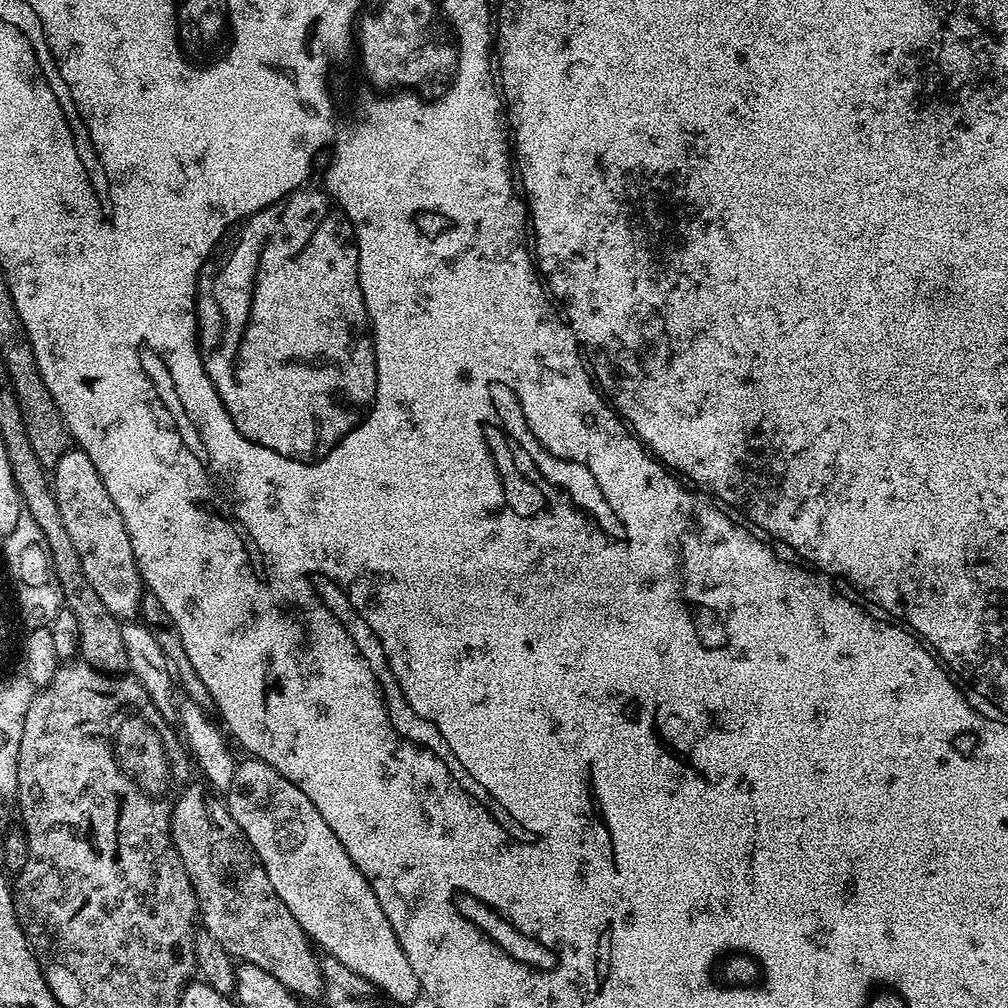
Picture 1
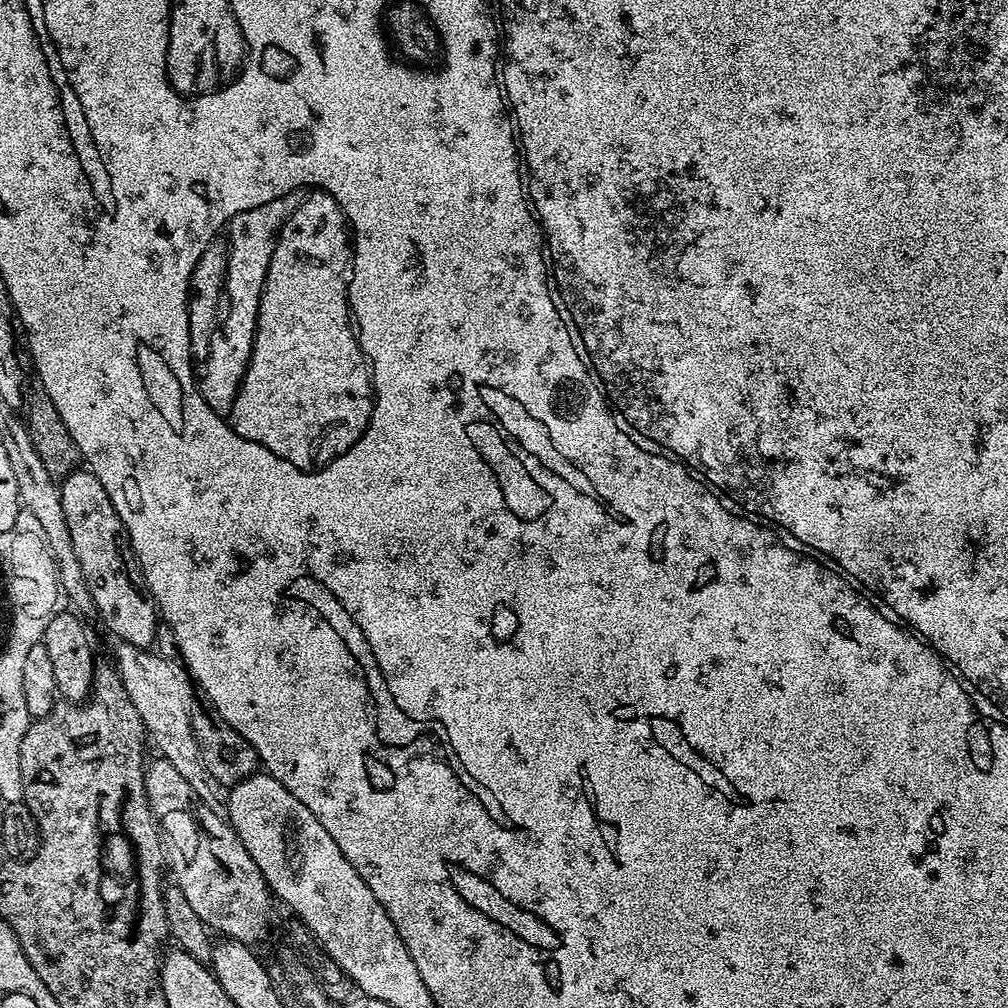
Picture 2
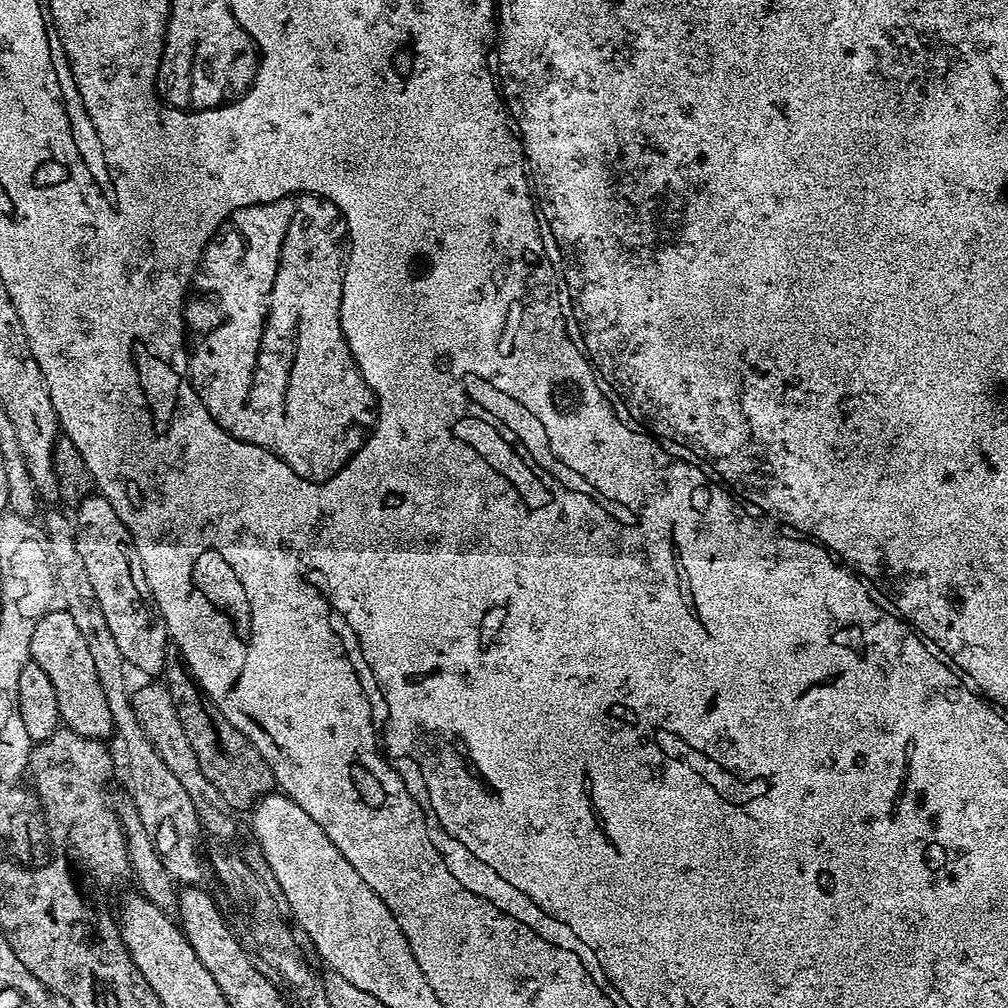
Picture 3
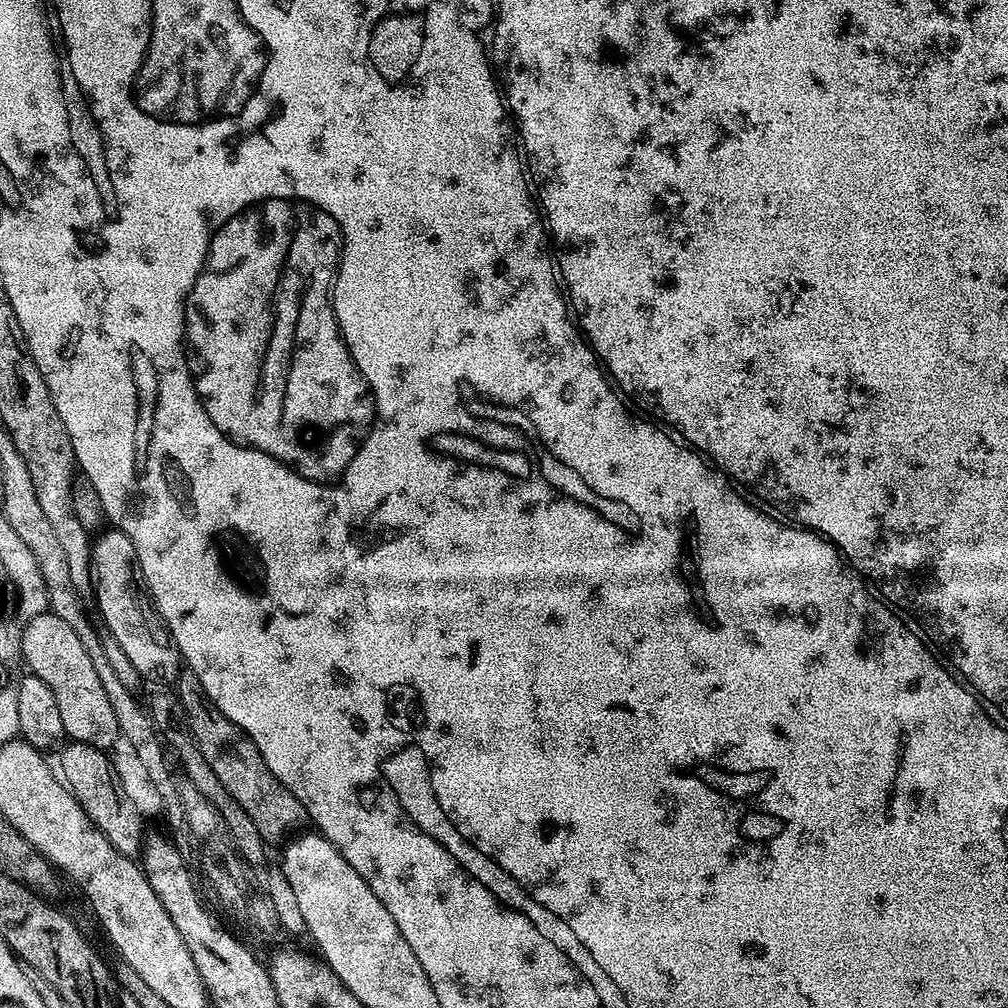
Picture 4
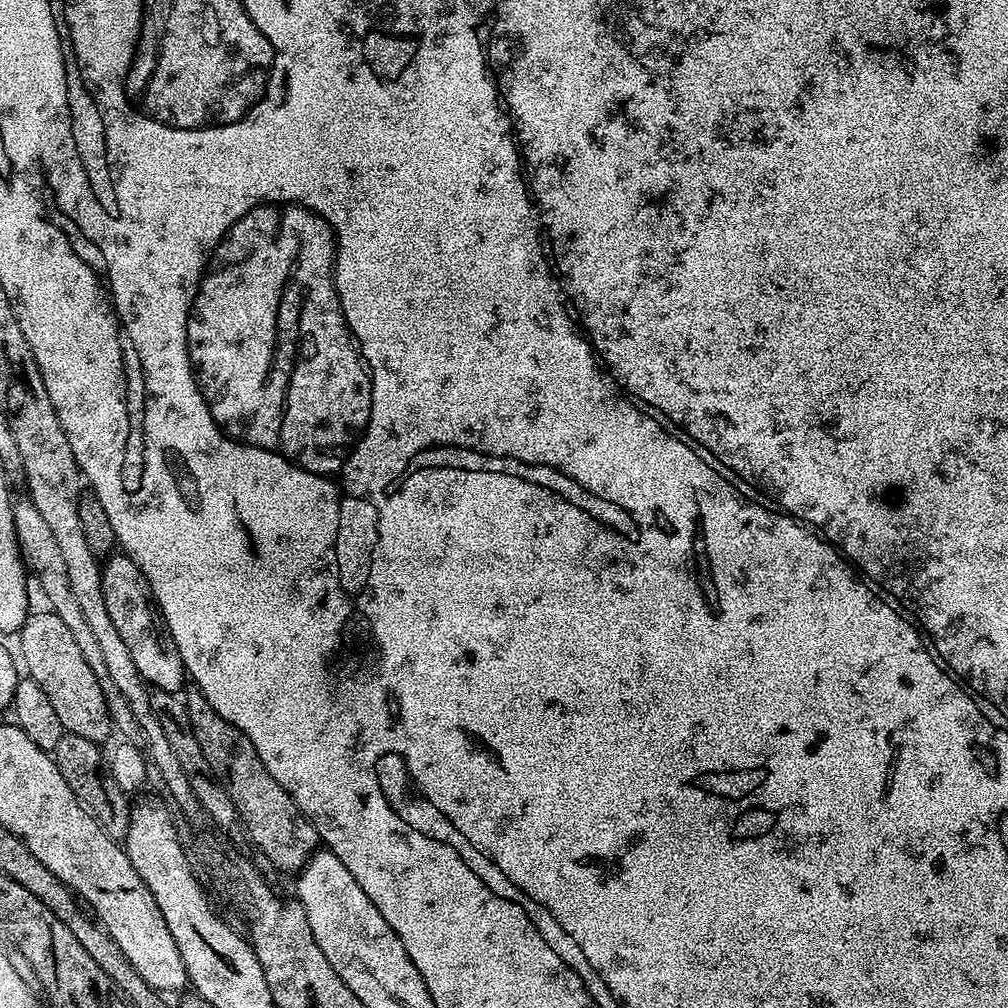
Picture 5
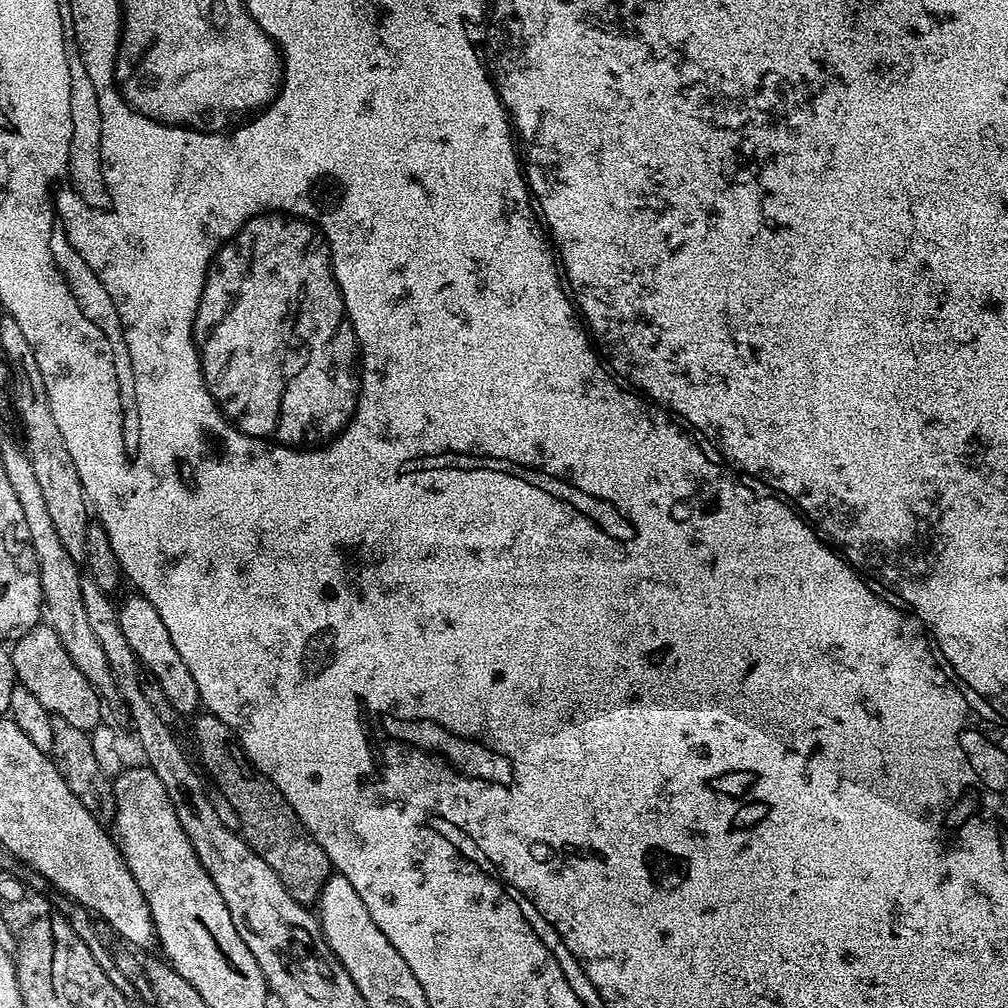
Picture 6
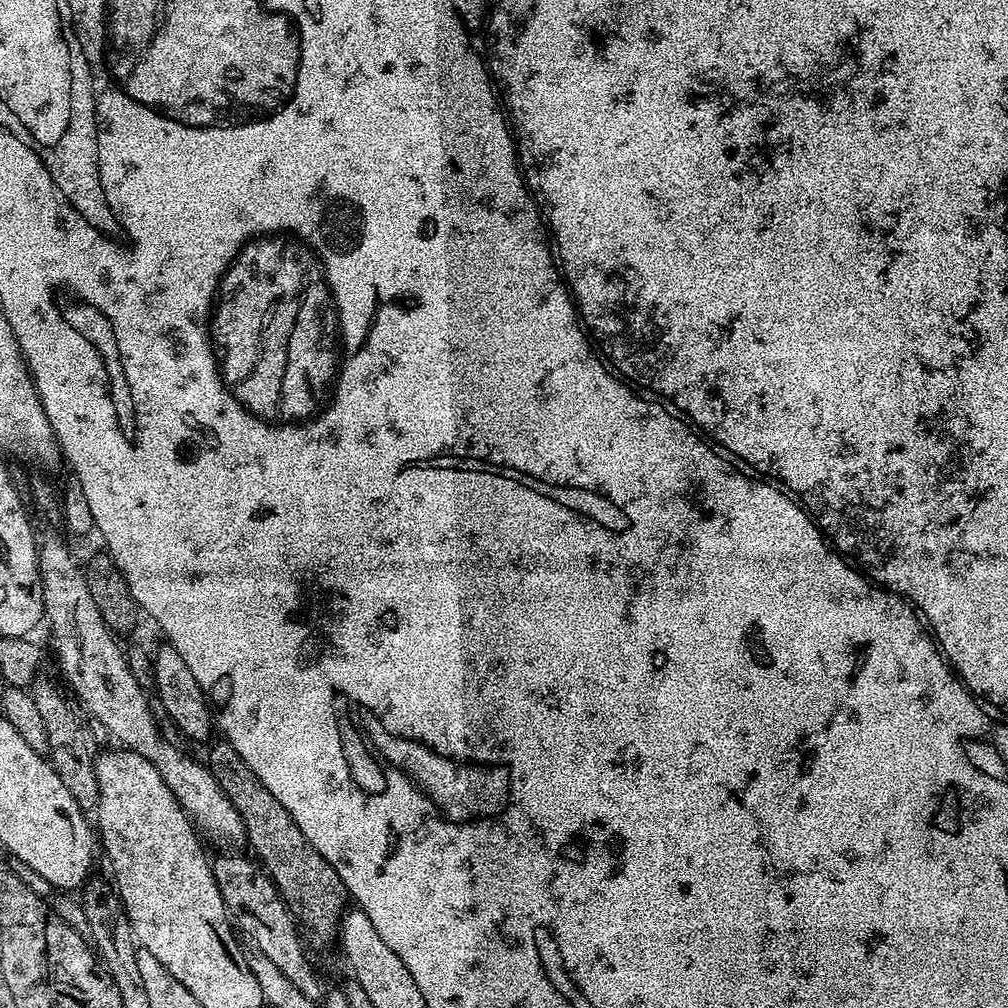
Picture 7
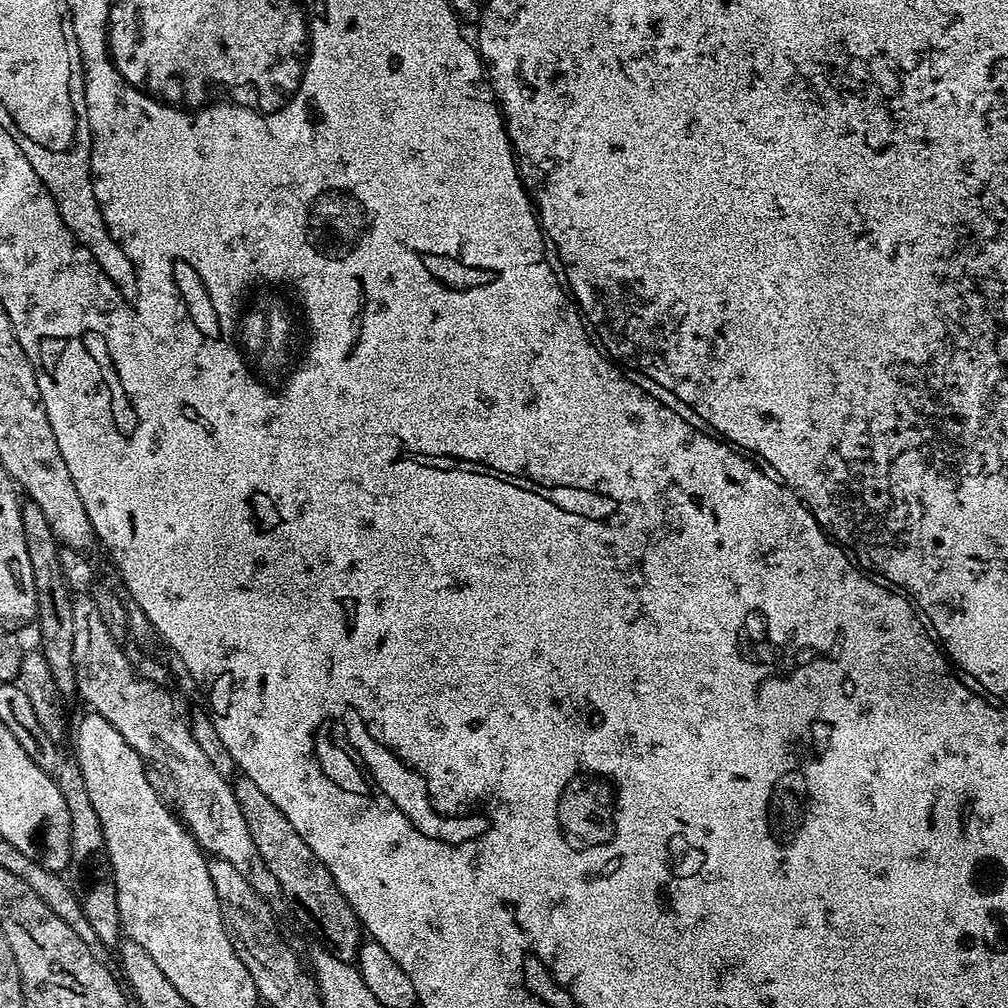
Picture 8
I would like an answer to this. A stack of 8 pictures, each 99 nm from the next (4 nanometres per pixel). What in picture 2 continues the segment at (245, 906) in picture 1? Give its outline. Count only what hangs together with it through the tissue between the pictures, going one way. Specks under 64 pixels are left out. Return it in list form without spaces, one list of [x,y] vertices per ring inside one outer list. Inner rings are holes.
[[[163,758],[149,759],[144,769],[144,785],[148,795],[148,805],[156,818],[156,823],[166,841],[166,864],[170,869],[170,876],[174,879],[175,887],[182,890],[186,902],[190,902],[194,914],[202,918],[202,922],[213,933],[221,937],[237,940],[249,946],[256,946],[259,940],[268,936],[272,928],[272,904],[274,897],[268,887],[262,870],[254,862],[250,850],[242,846],[238,834],[232,829],[225,817],[214,814],[210,807],[203,804],[194,794],[194,786],[170,766],[170,762]]]

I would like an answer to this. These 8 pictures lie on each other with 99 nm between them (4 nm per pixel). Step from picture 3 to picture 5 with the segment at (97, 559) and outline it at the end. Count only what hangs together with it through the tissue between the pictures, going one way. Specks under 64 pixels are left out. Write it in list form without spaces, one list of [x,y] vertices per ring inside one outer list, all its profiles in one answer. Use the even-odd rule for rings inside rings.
[[[126,554],[116,555],[109,555],[100,570],[102,598],[106,598],[106,610],[109,611],[118,634],[126,641],[130,655],[134,657],[134,666],[138,666],[145,684],[179,693],[179,688],[183,689],[186,684],[182,654],[178,654],[178,646],[164,626],[156,602],[152,599],[150,586],[140,568]]]

